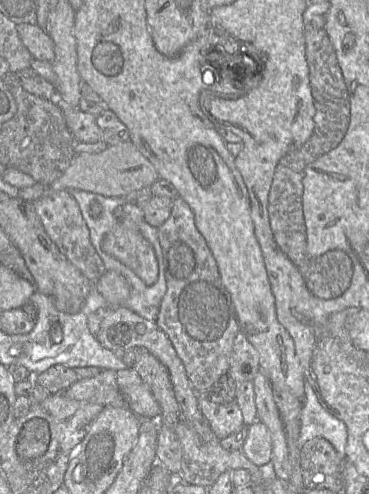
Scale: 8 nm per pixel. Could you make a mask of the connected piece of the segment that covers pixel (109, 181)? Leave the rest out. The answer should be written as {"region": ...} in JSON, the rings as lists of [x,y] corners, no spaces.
{"region":[[[129,140],[99,153],[79,153],[49,189],[75,189],[105,197],[125,197],[145,187],[151,187],[159,179],[153,164]]]}

